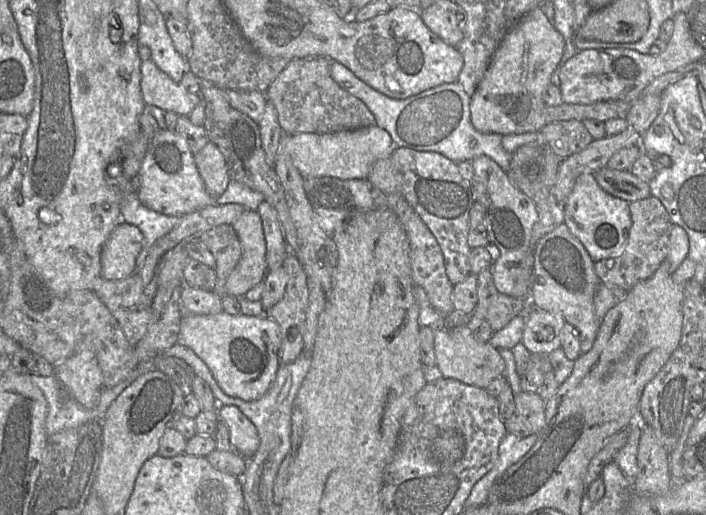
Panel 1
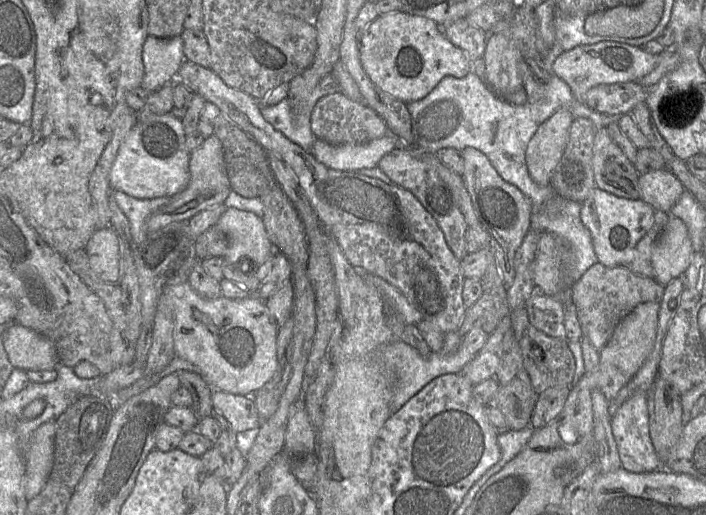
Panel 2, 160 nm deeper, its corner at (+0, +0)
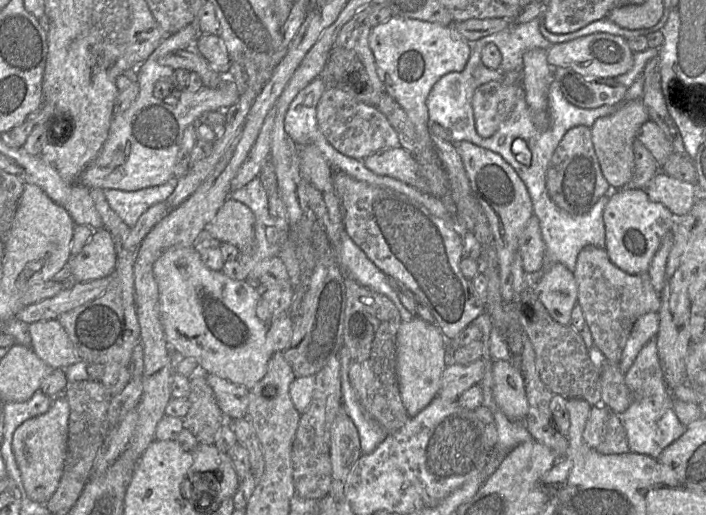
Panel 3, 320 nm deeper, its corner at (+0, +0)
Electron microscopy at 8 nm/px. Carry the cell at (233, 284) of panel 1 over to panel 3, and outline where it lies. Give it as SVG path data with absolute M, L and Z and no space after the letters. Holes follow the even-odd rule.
M228 197L206 230L222 243L236 246L242 253L250 251L255 237L255 216L243 203Z

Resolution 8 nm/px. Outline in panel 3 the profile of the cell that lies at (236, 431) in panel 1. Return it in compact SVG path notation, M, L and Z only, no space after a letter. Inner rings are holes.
M207 374L206 380L213 390L216 402L226 422L247 417L249 390L213 374Z

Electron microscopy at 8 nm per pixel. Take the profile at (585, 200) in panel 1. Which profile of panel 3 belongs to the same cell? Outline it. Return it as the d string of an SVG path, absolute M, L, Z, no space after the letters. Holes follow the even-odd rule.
M612 189L603 211L605 249L611 262L629 274L648 272L663 237L672 230L673 214L652 201L645 189Z

